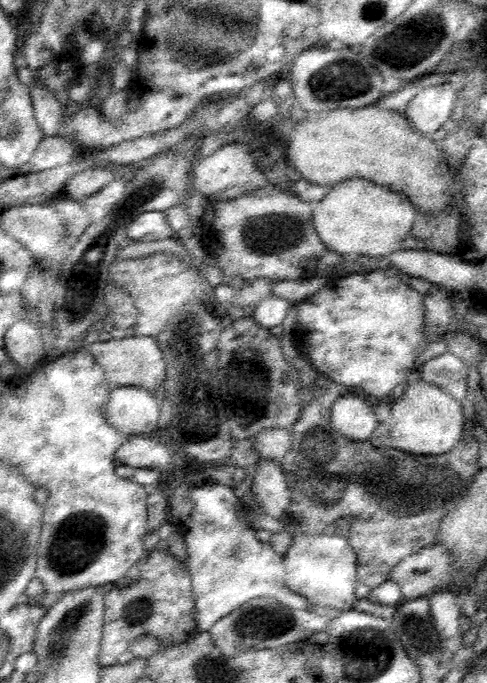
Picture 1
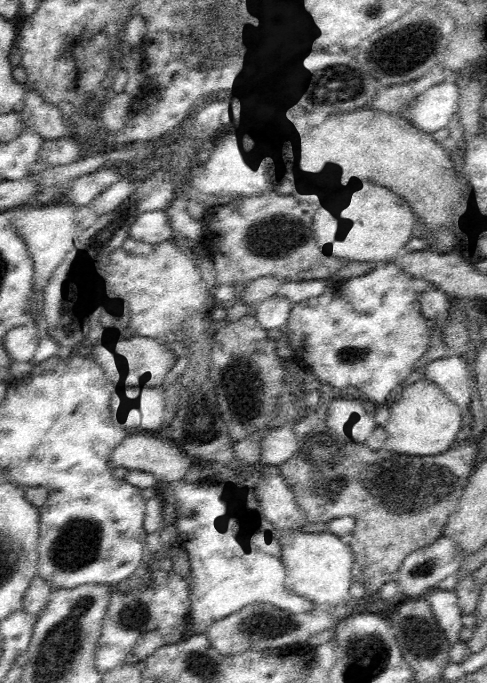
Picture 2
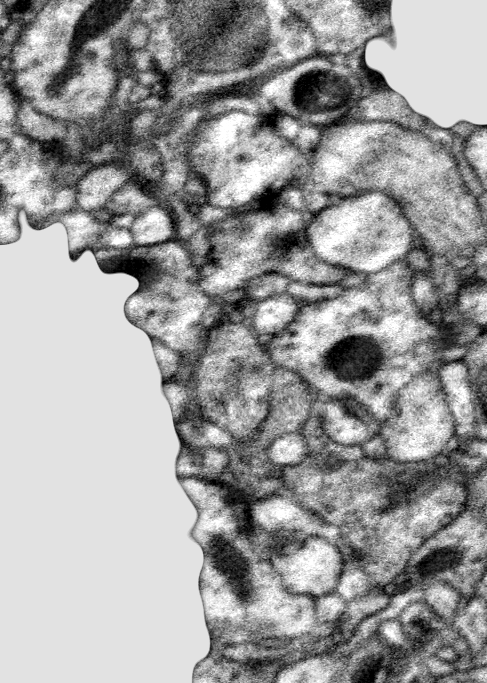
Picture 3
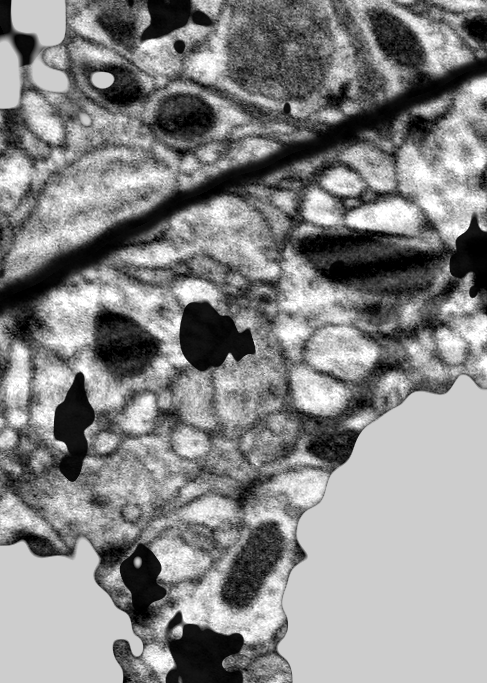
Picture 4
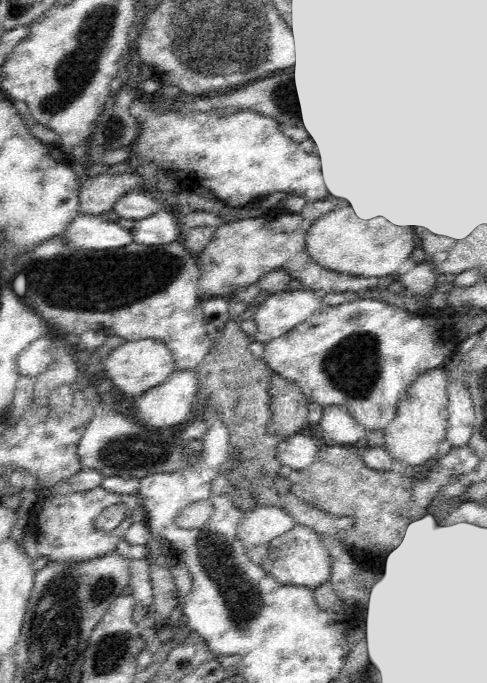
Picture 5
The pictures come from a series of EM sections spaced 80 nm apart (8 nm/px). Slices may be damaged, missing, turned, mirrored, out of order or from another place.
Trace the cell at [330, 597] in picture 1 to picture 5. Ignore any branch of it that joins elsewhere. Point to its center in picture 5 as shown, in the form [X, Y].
[301, 560]

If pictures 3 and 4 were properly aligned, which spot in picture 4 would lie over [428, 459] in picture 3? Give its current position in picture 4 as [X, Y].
[52, 448]

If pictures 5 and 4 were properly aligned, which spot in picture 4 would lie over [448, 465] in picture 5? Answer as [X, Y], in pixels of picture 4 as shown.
[32, 454]

